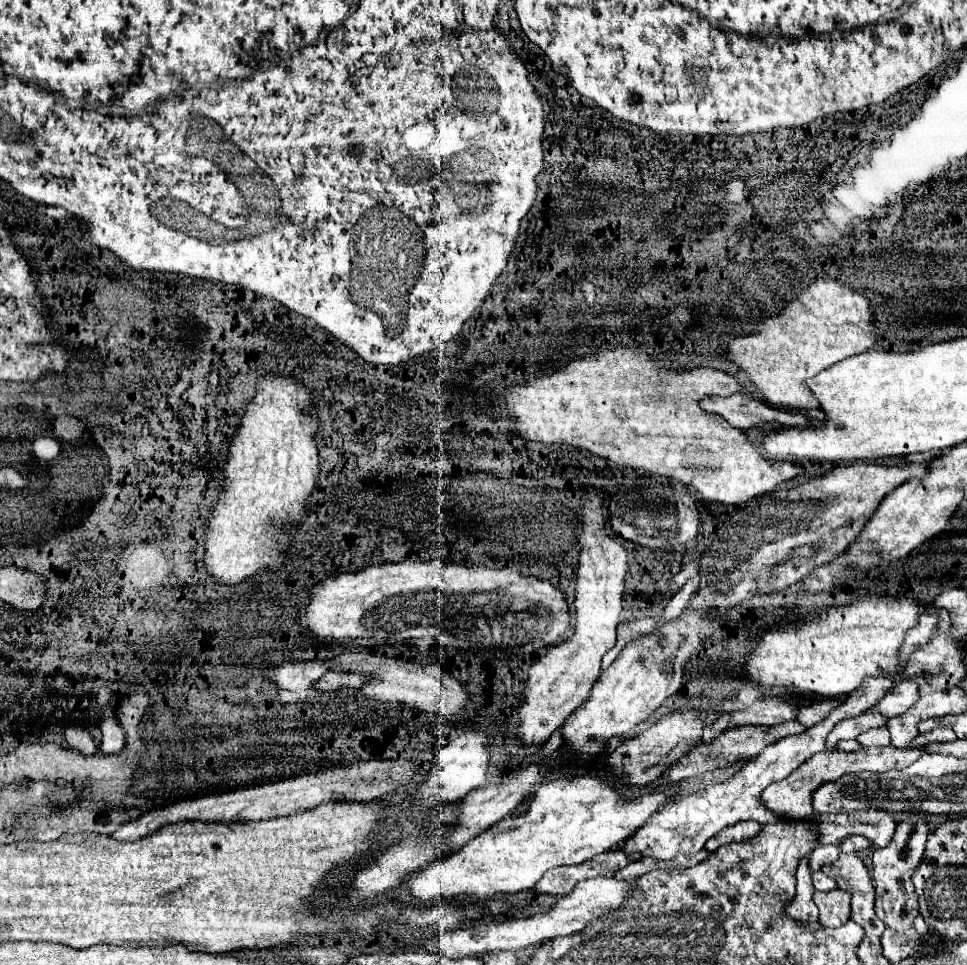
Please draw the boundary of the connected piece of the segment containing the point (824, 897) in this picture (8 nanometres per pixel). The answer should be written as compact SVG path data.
M845 890L815 892L813 902L819 908L819 922L829 928L837 928L849 920L851 914L851 894Z

